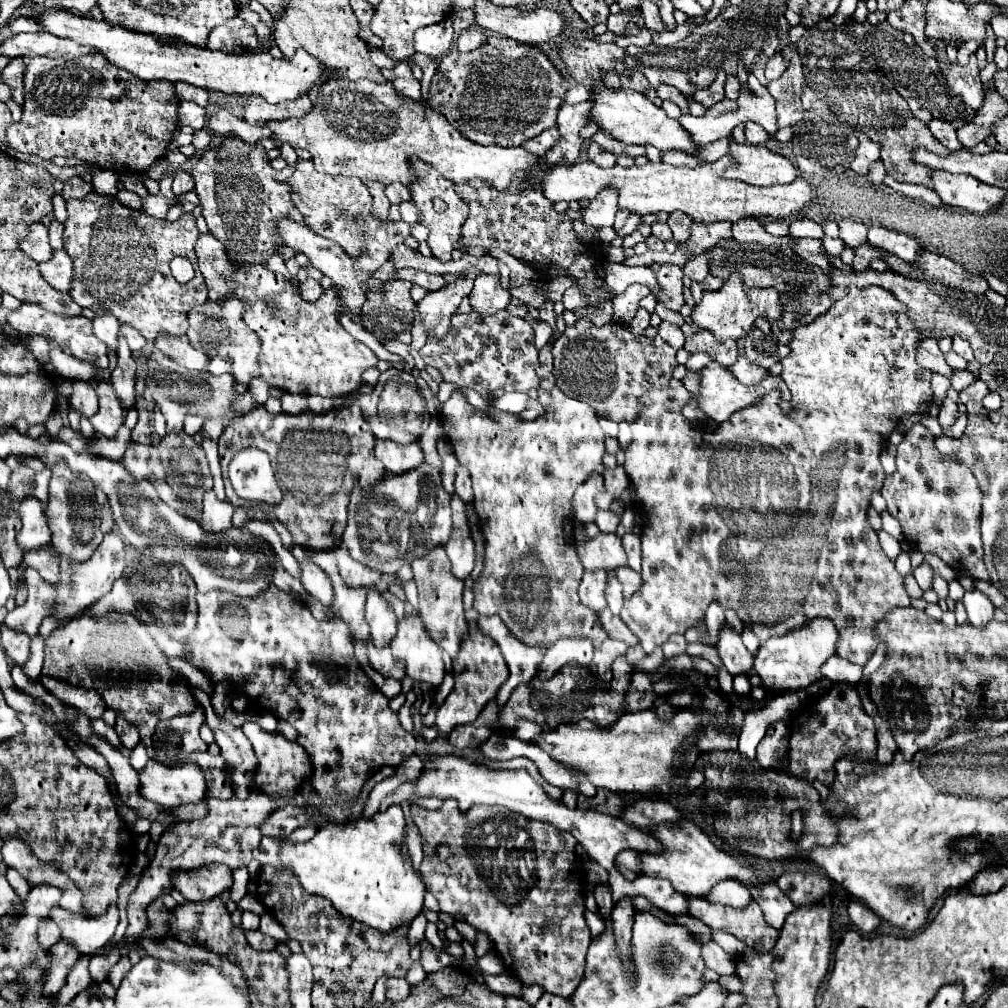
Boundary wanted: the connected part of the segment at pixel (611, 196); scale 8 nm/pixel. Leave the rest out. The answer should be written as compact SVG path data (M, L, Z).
M603 191L605 197L591 201L587 209L583 209L583 223L589 227L605 227L613 225L613 217L617 213L617 195L615 191Z

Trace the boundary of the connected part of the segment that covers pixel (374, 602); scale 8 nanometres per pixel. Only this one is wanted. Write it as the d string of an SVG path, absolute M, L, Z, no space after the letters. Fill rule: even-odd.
M369 589L367 603L365 603L365 619L371 627L371 643L375 649L385 649L391 641L391 635L395 635L397 617L393 611L389 611L387 601L381 597L379 591Z

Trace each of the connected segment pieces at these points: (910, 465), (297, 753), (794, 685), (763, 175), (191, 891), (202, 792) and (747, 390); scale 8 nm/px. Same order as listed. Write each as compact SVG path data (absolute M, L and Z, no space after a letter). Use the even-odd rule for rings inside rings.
M915 423L897 446L896 471L887 475L881 493L885 497L887 511L901 523L903 537L917 551L931 551L949 563L957 573L971 575L975 579L989 579L985 561L983 561L983 543L981 543L981 491L977 487L975 475L971 469L957 459L951 459L935 449L935 437L921 423Z
M245 723L241 729L247 735L247 739L251 741L253 751L255 751L255 755L259 759L259 765L253 771L253 781L257 783L259 789L263 789L263 791L267 791L271 795L291 793L301 785L301 781L305 777L311 775L311 759L307 757L305 749L299 743L287 741L279 733L265 733L257 723Z
M817 617L813 619L813 627L805 627L805 631L789 631L781 637L771 637L755 655L755 671L761 677L763 687L771 691L795 691L805 689L813 681L821 679L819 667L835 655L837 629L829 619Z
M739 145L729 147L737 165L729 167L723 177L743 179L751 185L787 185L797 177L797 167L783 155L769 151L765 145Z
M221 863L203 865L197 869L185 869L179 873L175 871L173 887L181 891L181 895L189 901L207 901L213 899L215 895L229 891L233 883L229 871L231 869Z
M151 761L139 773L139 781L143 797L161 807L199 803L207 795L205 773L199 765L193 763L167 767Z
M711 361L705 369L701 369L701 389L699 389L697 401L699 401L699 407L705 411L707 417L715 419L717 423L723 423L725 419L729 419L731 413L741 411L741 409L745 409L745 407L751 407L751 405L759 403L759 399L763 399L763 395L767 395L769 391L779 391L779 393L781 393L781 403L779 403L781 411L791 413L791 391L789 391L787 385L783 383L783 379L769 375L769 377L765 377L761 383L747 387L747 385L739 383L737 377L735 377L729 369L725 369L725 367L721 367L719 363Z

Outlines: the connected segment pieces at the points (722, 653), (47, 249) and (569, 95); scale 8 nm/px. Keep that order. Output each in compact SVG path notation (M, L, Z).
M723 625L719 629L719 641L717 641L719 657L725 665L725 669L731 675L749 673L753 669L753 655L747 651L747 647L741 641L741 633L735 631L729 625Z
M37 223L35 227L31 227L31 235L27 241L21 243L21 251L25 251L37 263L51 259L53 249L49 245L49 229L43 223Z
M583 85L570 88L565 95L565 102L569 104L580 103L592 98L591 91Z

